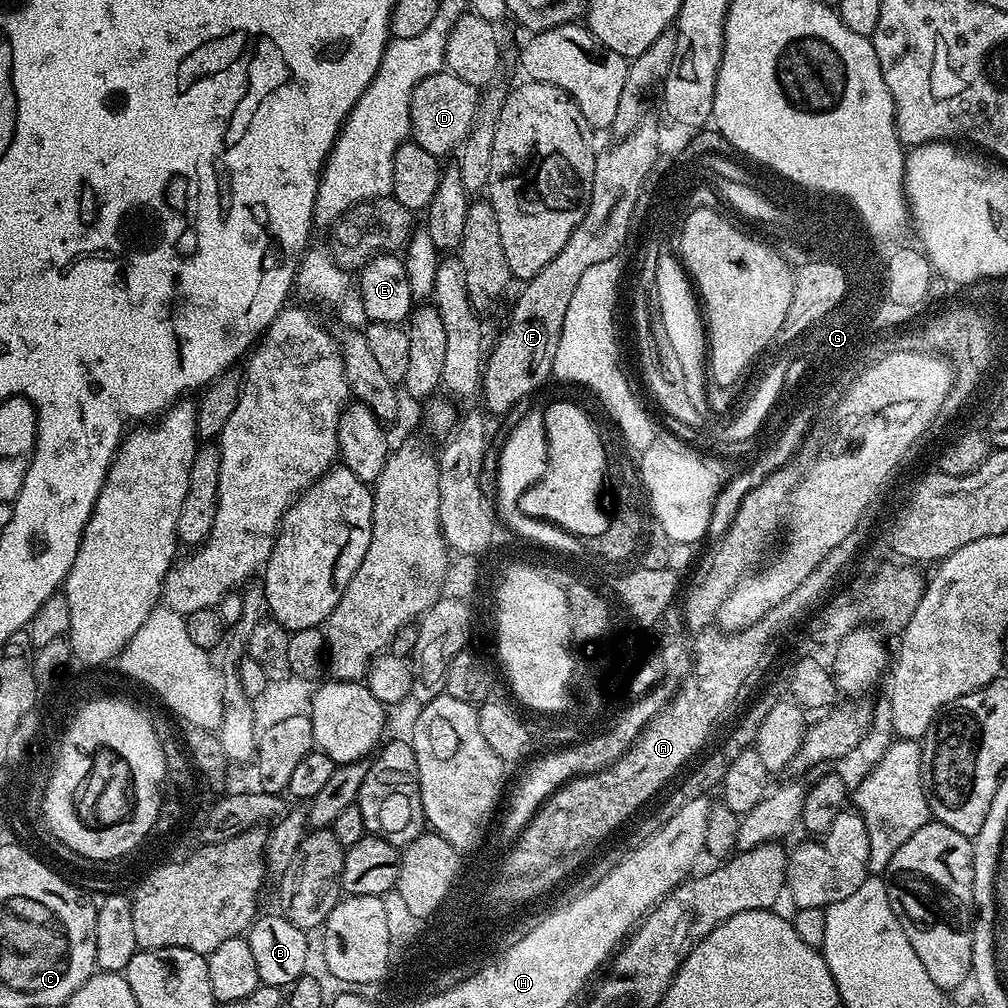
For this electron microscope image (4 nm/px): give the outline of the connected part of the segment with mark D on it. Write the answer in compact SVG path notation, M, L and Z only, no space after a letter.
M450 71L435 72L422 78L410 98L411 139L431 156L445 158L452 151L453 155L471 134L481 101L478 89L462 82L462 78Z

